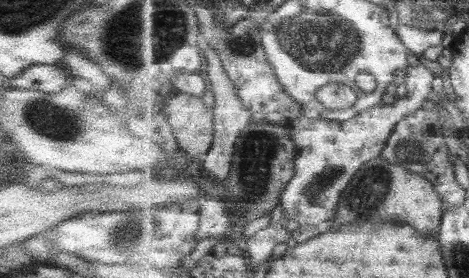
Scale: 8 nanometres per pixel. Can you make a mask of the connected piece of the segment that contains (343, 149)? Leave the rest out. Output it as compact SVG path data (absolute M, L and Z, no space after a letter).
M421 63L416 67L410 67L407 73L405 85L409 93L404 100L378 105L345 122L328 118L317 120L304 115L302 119L289 121L288 125L296 144L300 147L300 153L296 159L296 175L286 185L281 197L285 219L292 219L300 225L316 225L322 229L334 221L338 215L342 194L362 166L382 156L398 123L421 110L430 97L434 97L432 85L437 74L432 69Z

